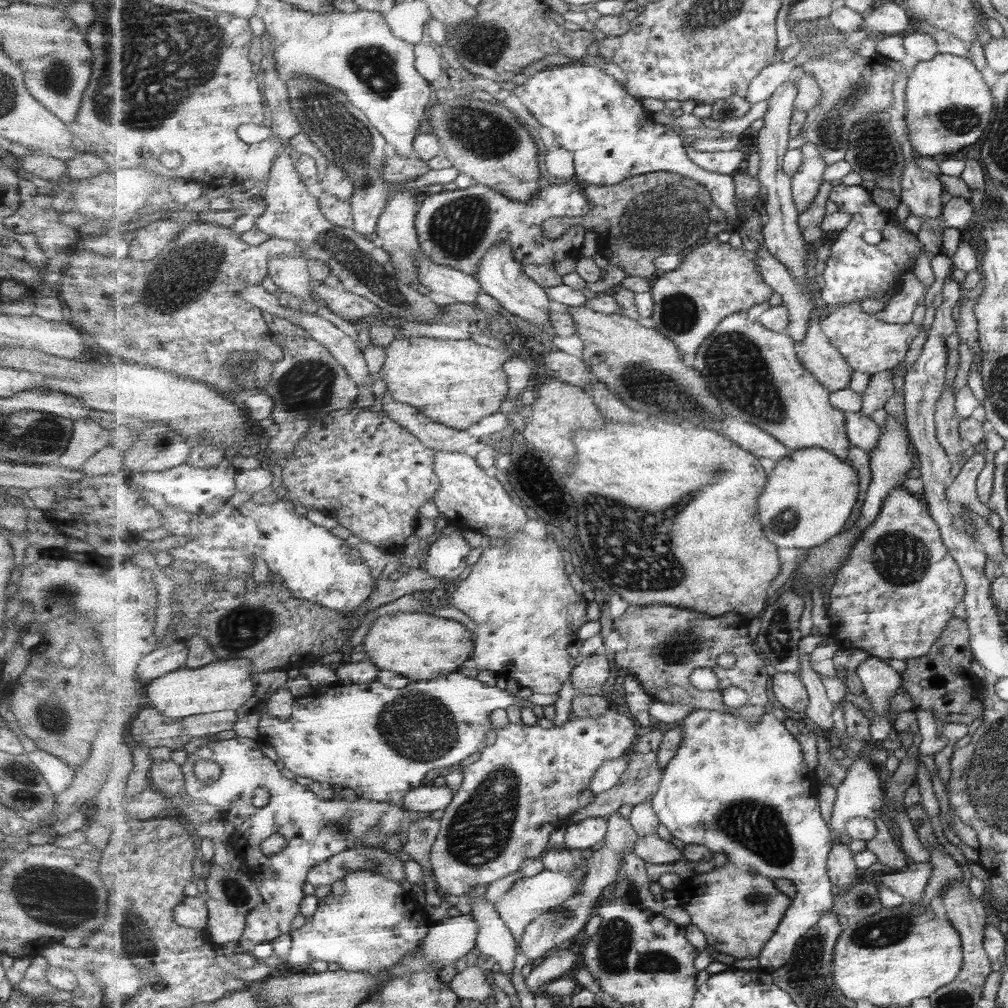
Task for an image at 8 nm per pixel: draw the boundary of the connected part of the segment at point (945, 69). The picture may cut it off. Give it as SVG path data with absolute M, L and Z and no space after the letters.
M939 54L933 61L919 62L909 75L906 92L906 127L908 140L914 152L921 157L941 156L951 152L959 152L965 146L977 144L983 136L991 116L995 116L996 98L993 96L991 84L984 72L973 64L968 57L953 54Z

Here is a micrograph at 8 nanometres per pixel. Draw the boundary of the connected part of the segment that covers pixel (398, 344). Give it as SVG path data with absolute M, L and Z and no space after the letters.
M432 337L395 339L386 349L387 361L379 376L386 383L386 396L417 408L429 419L456 430L467 430L485 416L499 412L503 400L512 396L503 363L515 356L509 348L489 348L471 339Z

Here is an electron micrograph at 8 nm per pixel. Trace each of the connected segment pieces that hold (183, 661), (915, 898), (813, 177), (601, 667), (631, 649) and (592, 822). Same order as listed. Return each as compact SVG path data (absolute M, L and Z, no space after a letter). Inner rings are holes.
M176 640L172 645L160 645L147 654L137 668L138 681L149 682L187 666L187 644Z
M931 860L927 864L925 862L913 862L901 872L881 874L878 885L901 894L910 904L916 905L922 902L920 894L928 888L928 881L932 877L932 872Z
M807 142L803 144L801 150L804 154L803 164L792 178L792 189L794 202L802 213L809 209L815 196L819 194L828 166L817 144Z
M602 653L583 658L573 669L572 685L575 690L600 687L611 676L611 662Z
M629 606L627 614L617 618L614 628L625 640L624 648L617 653L614 662L625 674L633 674L638 682L647 690L655 701L667 704L686 704L691 712L697 709L732 712L733 709L724 702L724 690L730 687L743 689L751 697L751 704L767 704L771 700L769 688L772 689L772 676L767 670L767 660L759 656L755 648L755 640L749 638L750 618L737 612L729 612L715 617L709 614L699 614L695 610L681 610L675 606ZM729 652L735 654L736 663L730 669L721 668L717 664L717 656ZM696 668L711 668L721 678L721 690L699 690L691 683L690 676Z
M606 817L586 818L567 827L565 843L568 849L587 850L599 844L607 836L609 822Z

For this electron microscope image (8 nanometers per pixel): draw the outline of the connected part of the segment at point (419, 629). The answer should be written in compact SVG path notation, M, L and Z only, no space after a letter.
M397 612L382 615L371 622L364 643L364 652L368 655L368 660L375 663L381 670L389 670L403 676L409 676L415 681L434 679L445 676L449 673L459 671L463 662L467 662L471 656L471 650L475 650L474 632L467 630L461 622L450 618L441 618L431 613L425 612Z

